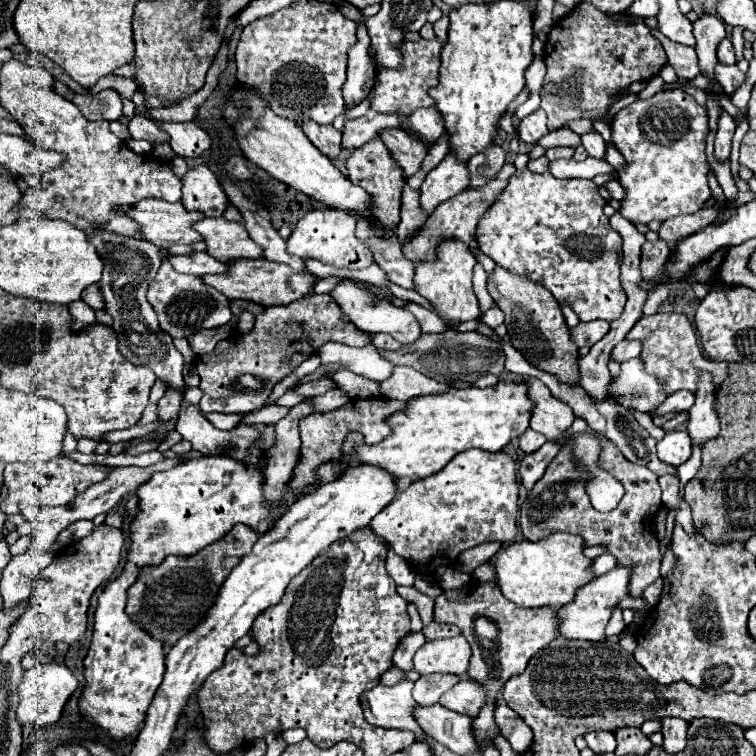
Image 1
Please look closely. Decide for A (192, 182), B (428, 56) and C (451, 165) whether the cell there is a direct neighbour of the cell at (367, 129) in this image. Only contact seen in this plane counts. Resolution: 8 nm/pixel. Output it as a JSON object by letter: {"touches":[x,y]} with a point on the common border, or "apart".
{"A":"apart","B":{"touches":[387,113]},"C":"apart"}

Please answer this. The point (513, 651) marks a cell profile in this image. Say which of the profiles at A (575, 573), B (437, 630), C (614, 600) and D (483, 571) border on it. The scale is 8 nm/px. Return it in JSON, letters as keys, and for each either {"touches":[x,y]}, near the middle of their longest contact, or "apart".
{"A":{"touches":[517,603]},"B":{"touches":[449,624]},"C":{"touches":[559,620]},"D":{"touches":[483,581]}}

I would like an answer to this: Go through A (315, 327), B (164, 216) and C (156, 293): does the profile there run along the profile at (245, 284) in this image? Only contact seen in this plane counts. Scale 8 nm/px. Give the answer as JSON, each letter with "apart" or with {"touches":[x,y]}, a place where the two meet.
{"A":{"touches":[287,303]},"B":"apart","C":{"touches":[215,288]}}

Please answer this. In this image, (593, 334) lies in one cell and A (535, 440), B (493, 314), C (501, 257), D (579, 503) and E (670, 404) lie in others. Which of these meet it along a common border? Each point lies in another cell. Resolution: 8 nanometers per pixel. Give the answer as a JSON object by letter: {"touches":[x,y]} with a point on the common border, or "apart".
{"A":"apart","B":"apart","C":{"touches":[594,320]},"D":"apart","E":"apart"}

